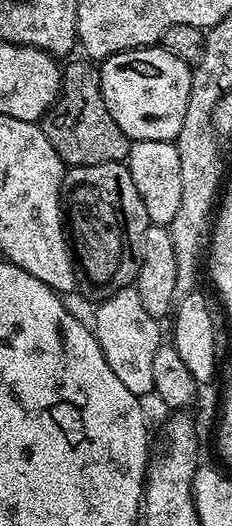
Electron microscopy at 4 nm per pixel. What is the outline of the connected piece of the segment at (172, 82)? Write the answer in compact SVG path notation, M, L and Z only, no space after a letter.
M160 46L132 48L100 61L101 93L103 102L107 102L107 110L111 110L111 118L129 136L130 141L138 140L167 140L176 141L179 130L183 126L183 117L187 115L187 98L191 98L191 82L193 68L175 58Z

